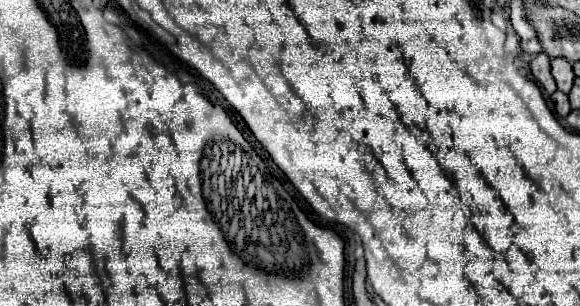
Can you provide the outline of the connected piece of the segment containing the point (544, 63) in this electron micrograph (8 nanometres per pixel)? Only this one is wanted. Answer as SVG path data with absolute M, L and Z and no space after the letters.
M540 52L532 62L530 62L530 70L534 74L534 78L540 82L540 86L548 92L548 94L554 94L556 92L556 82L550 74L550 58Z

